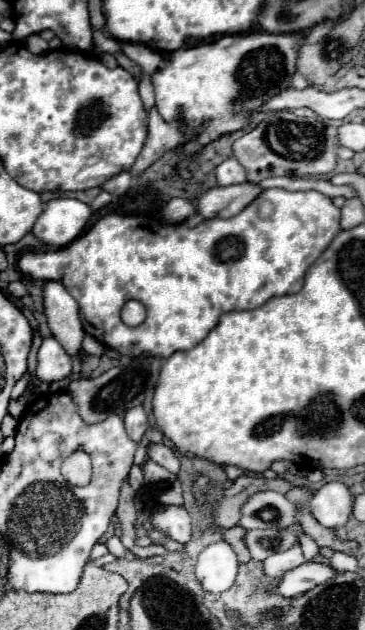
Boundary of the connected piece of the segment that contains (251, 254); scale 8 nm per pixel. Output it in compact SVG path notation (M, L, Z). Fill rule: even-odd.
M265 189L235 217L207 219L193 229L185 225L165 225L153 219L147 219L141 227L139 217L105 215L89 233L59 251L23 253L19 267L35 279L63 283L79 303L85 333L115 349L119 355L159 355L159 359L167 359L175 351L185 351L201 343L209 331L219 325L223 313L257 309L275 295L299 293L305 271L341 231L339 217L341 209L319 191ZM129 299L141 301L147 309L147 319L137 327L127 327L121 321L121 307Z

